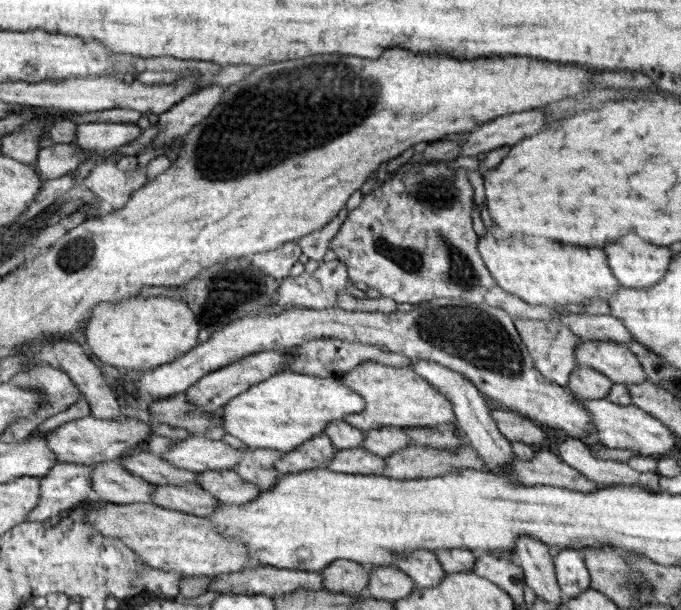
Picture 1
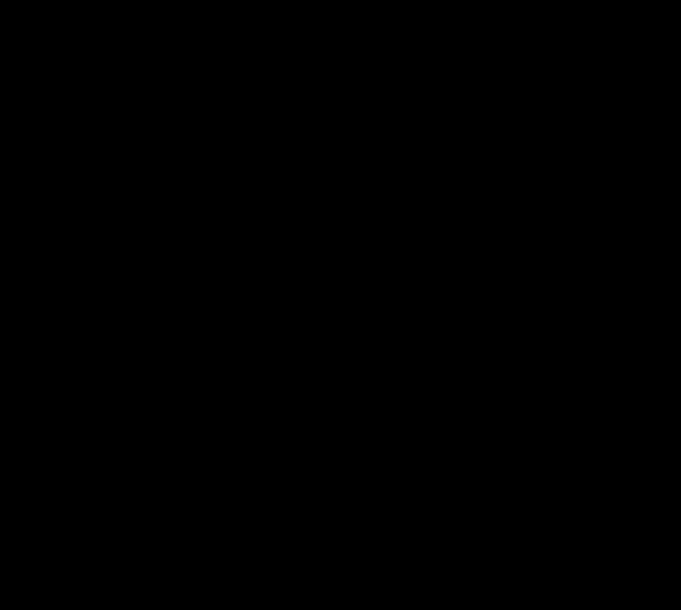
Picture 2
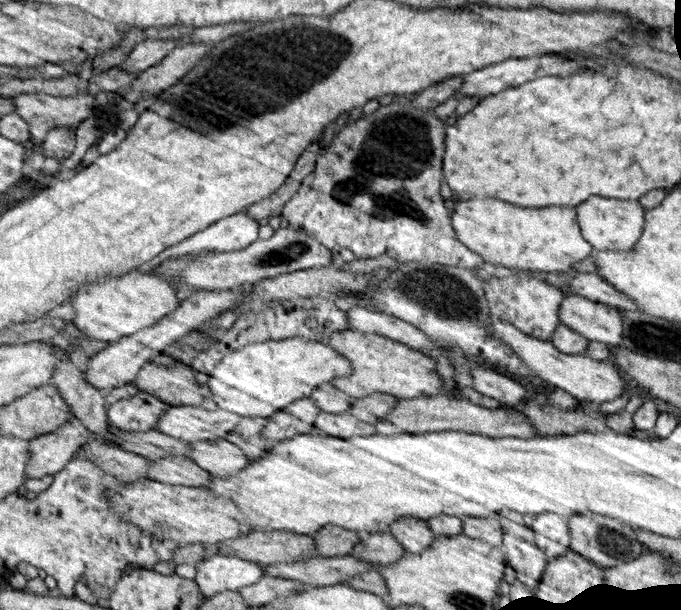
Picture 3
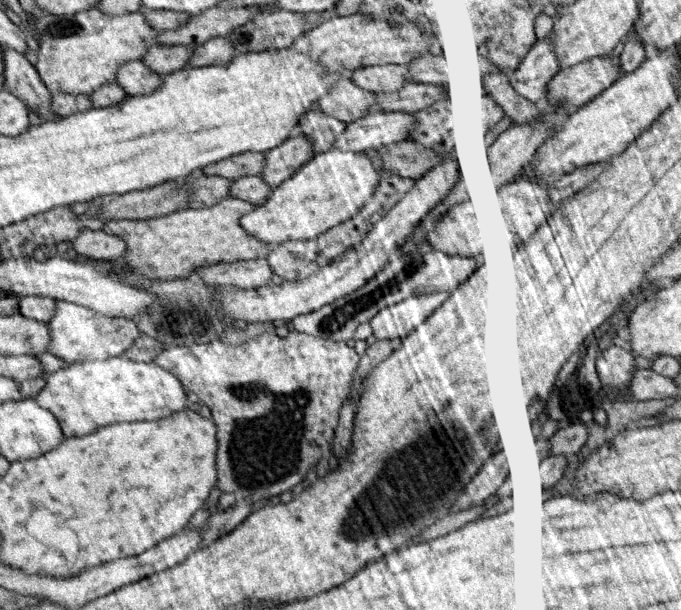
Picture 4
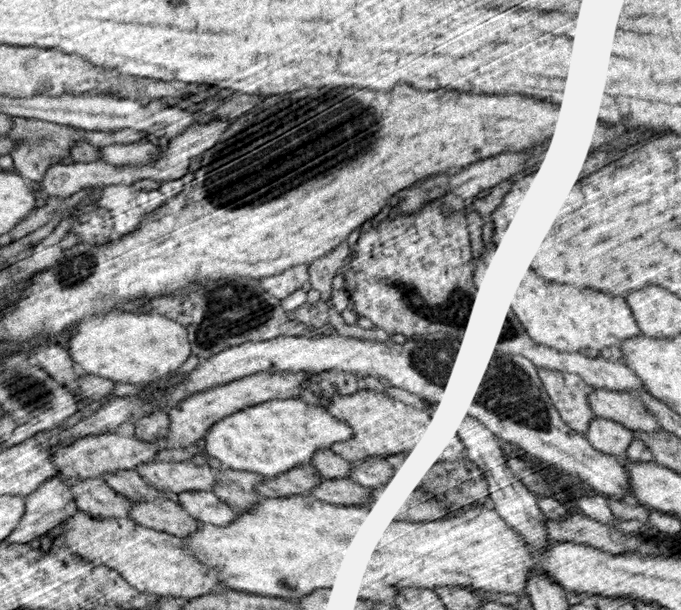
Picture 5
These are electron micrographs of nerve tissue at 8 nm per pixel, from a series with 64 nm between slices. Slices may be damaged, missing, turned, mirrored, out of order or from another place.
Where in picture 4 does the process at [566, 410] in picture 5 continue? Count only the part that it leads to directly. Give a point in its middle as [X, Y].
[78, 333]

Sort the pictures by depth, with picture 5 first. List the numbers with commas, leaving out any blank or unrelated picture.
5, 1, 3, 4

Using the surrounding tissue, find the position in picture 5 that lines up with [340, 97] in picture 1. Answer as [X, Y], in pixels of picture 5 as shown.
[353, 128]

